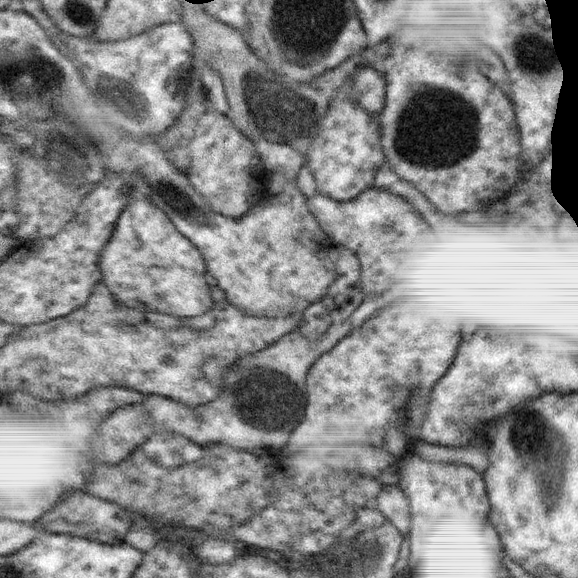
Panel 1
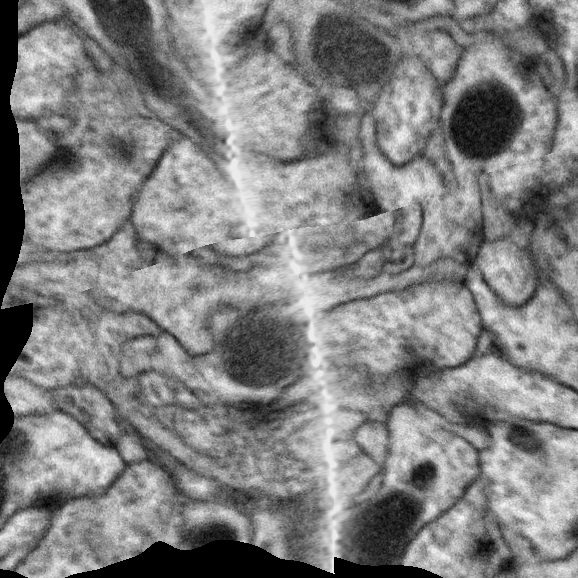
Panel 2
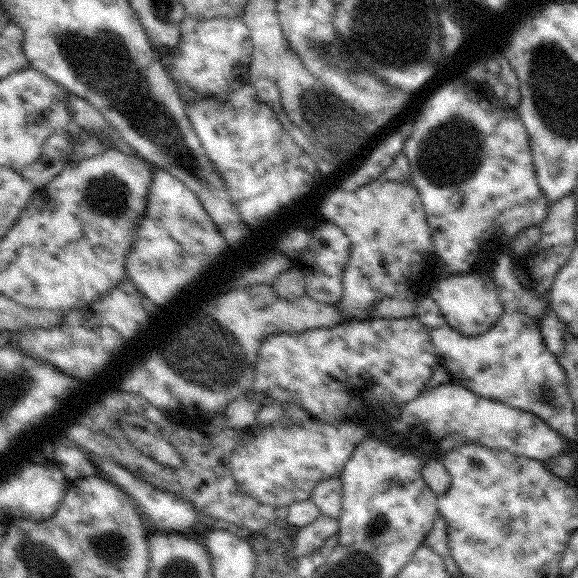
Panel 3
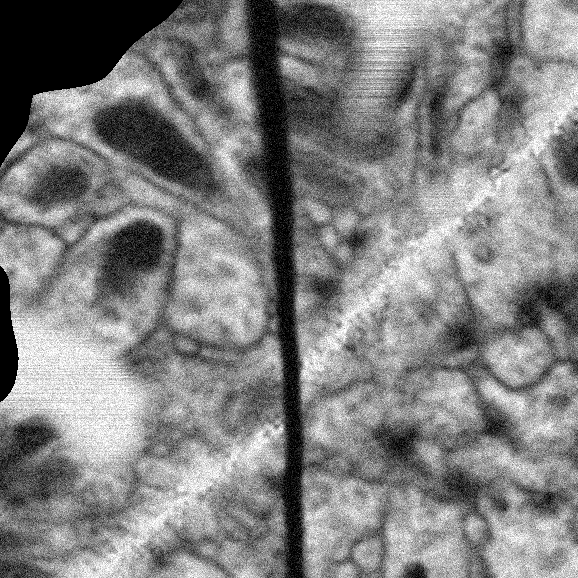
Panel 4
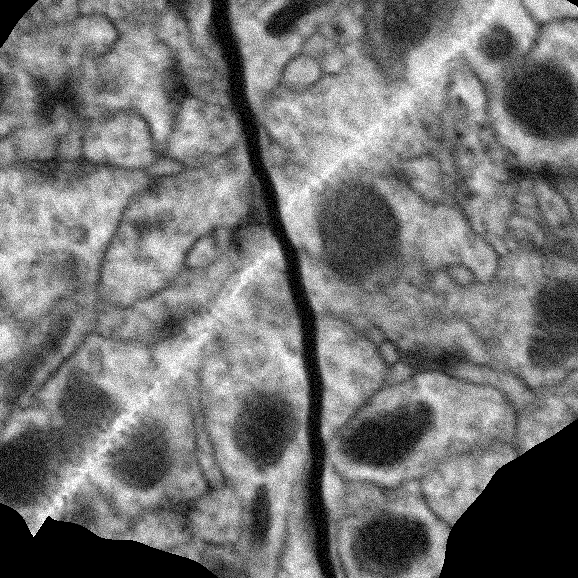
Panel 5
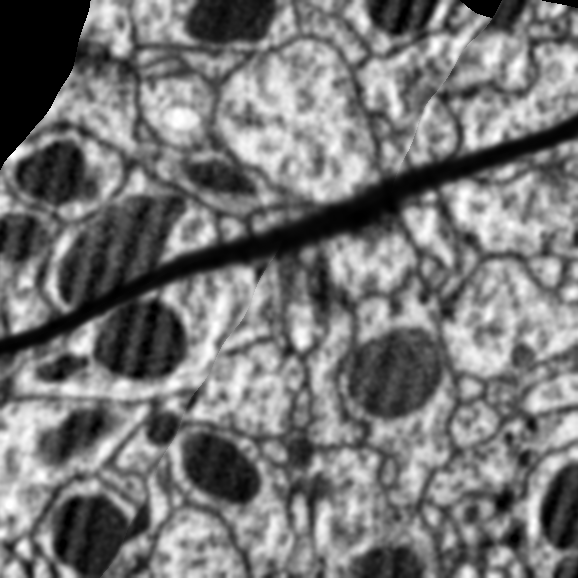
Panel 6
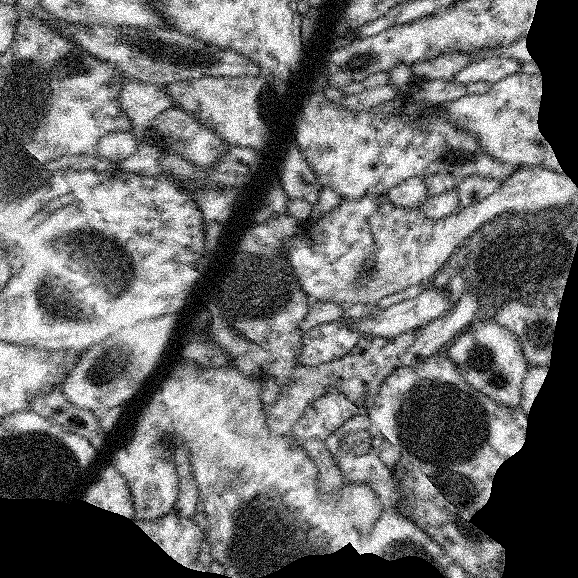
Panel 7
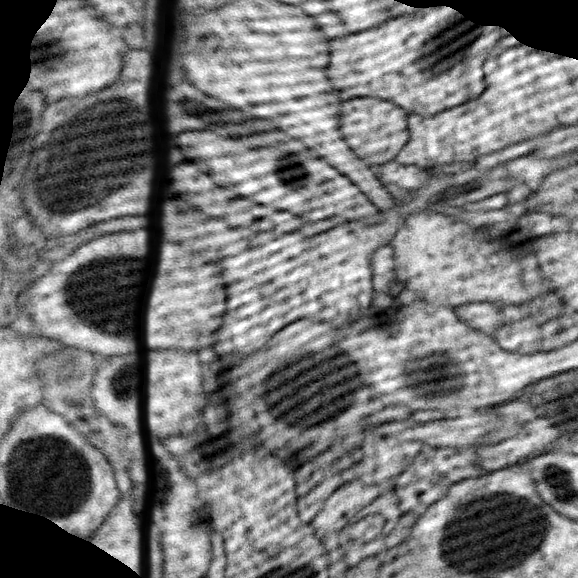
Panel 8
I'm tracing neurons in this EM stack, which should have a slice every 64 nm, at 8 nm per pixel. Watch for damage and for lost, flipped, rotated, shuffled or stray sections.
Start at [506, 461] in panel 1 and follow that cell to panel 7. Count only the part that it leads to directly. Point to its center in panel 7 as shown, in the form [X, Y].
[488, 20]

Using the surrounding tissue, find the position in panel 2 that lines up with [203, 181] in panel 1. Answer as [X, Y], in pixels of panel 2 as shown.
[250, 124]

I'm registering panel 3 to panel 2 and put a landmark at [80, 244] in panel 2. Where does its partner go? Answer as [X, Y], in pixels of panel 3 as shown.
[72, 299]

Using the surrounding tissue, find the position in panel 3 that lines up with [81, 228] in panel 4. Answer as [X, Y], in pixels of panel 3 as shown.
[49, 172]

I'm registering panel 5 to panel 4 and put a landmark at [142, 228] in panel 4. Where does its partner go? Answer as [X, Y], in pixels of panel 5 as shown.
[353, 457]

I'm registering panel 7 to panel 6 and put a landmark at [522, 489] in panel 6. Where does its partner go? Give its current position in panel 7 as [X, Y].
[375, 397]

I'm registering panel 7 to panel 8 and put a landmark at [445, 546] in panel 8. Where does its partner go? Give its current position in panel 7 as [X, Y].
[399, 435]

